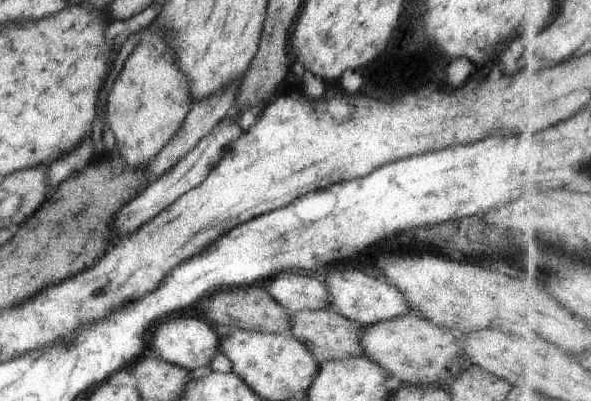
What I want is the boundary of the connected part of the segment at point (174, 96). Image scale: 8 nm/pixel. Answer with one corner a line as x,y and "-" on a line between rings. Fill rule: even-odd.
153,29
141,31
141,43
125,61
107,97
107,125
113,131
123,161
129,167
147,165
169,141
173,140
191,111
189,87
181,69
175,67
173,53

